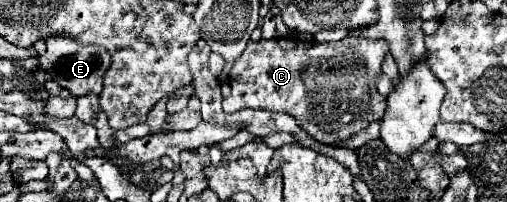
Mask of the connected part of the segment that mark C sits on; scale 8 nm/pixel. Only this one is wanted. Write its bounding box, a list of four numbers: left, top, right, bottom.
[223,30,389,144]

